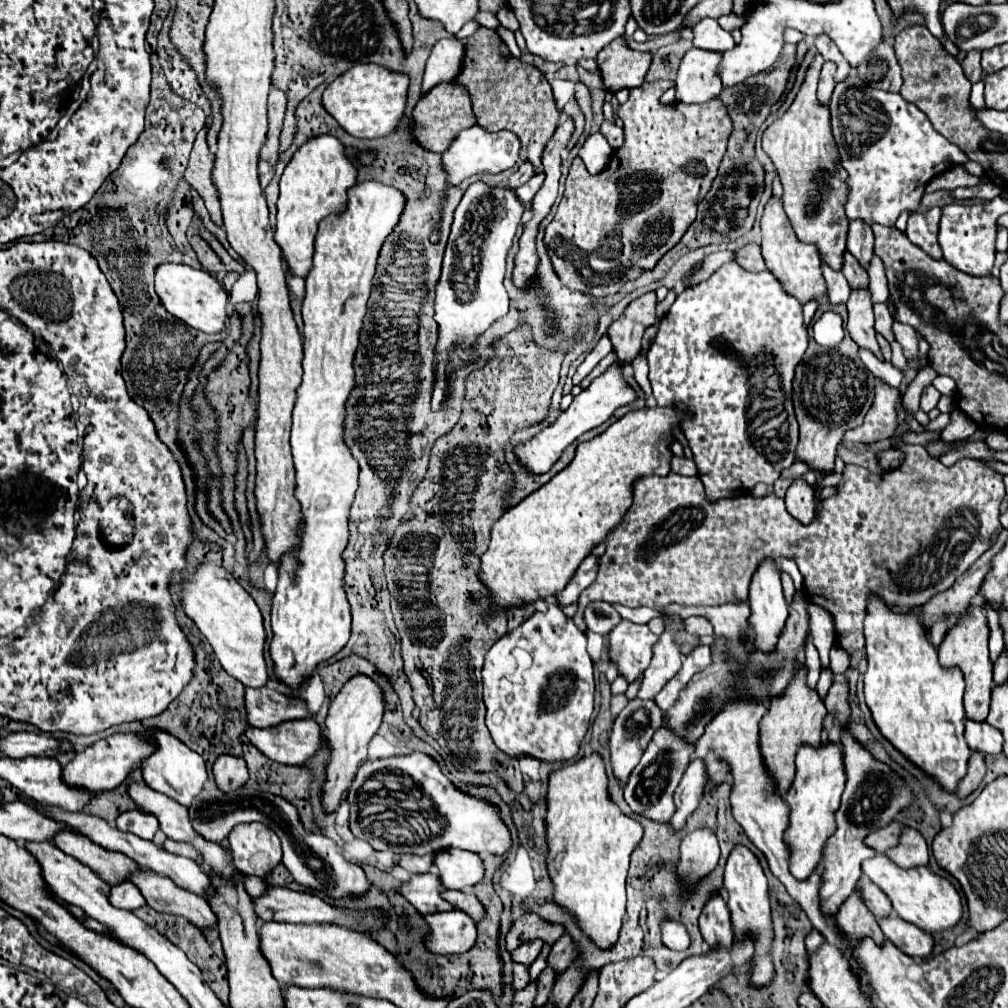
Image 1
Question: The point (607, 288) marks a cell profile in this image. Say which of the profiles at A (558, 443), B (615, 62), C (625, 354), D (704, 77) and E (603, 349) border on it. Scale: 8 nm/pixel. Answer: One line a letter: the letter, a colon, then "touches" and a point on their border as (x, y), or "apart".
A: apart
B: touches (638, 86)
C: apart
D: touches (696, 103)
E: apart

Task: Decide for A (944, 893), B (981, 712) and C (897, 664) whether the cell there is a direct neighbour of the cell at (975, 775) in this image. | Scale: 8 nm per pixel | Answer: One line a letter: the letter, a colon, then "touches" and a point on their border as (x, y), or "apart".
A: apart
B: apart
C: touches (965, 773)

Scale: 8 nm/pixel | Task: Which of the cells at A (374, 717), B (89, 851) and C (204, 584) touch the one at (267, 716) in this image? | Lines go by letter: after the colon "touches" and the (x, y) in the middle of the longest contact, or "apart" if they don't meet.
A: apart
B: apart
C: touches (255, 687)

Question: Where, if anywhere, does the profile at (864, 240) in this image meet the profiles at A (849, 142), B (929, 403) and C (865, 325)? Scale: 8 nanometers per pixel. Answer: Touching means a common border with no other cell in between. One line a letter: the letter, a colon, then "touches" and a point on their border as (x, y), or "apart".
A: touches (862, 222)
B: apart
C: apart

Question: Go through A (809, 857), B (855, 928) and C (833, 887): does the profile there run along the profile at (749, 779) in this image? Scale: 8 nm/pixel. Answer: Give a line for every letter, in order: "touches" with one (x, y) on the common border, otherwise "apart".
A: touches (786, 847)
B: touches (839, 931)
C: touches (818, 897)

